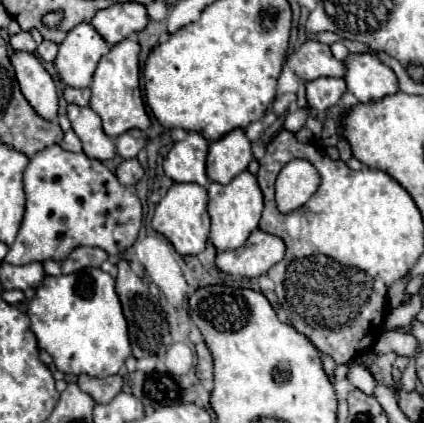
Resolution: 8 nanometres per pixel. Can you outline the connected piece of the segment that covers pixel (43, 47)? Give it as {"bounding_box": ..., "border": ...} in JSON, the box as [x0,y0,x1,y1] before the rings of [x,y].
{"bounding_box":[38,41,58,63],"border":[[[42,41],[42,43],[38,45],[38,55],[40,55],[46,63],[52,63],[52,61],[56,59],[56,55],[58,55],[58,45],[52,43],[52,41]]]}

